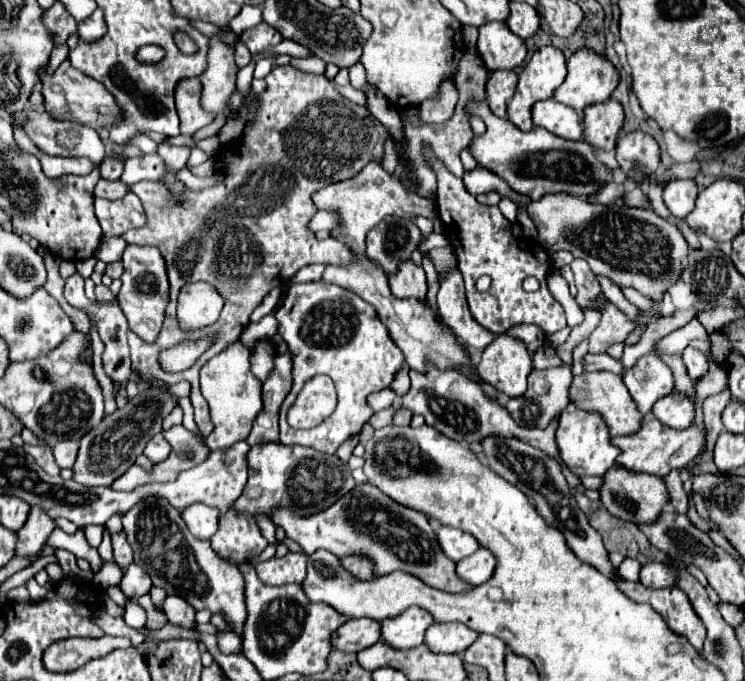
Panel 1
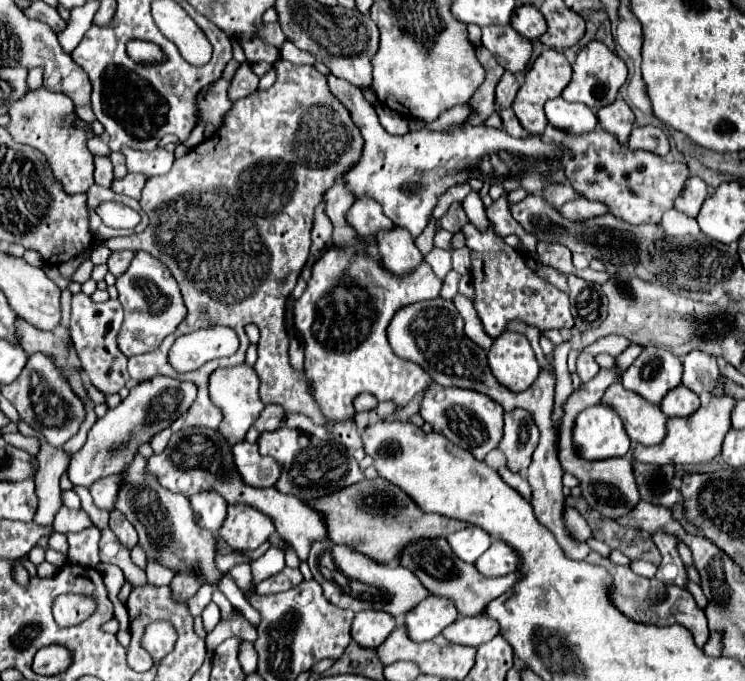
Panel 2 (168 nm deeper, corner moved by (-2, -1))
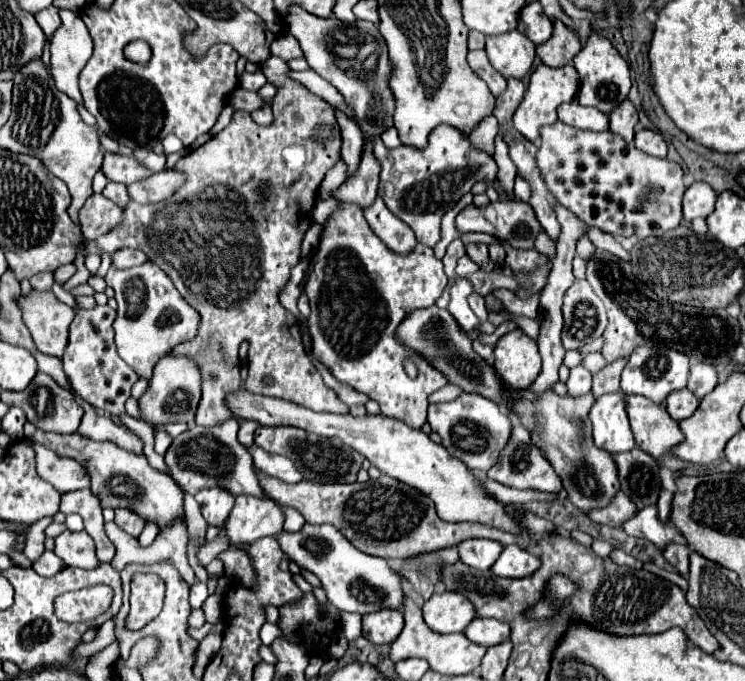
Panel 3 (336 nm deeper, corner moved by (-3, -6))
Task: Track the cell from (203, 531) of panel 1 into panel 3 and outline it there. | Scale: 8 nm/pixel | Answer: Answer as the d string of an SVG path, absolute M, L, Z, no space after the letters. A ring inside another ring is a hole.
M208 487L208 489L198 491L196 501L200 505L200 511L206 523L214 527L220 527L226 523L234 505L234 497L222 491L222 487Z

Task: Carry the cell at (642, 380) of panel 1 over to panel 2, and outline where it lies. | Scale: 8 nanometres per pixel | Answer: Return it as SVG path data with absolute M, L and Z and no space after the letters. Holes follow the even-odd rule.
M647 346L641 356L625 370L621 384L643 396L651 404L659 404L663 396L681 384L683 366L675 354L663 348Z

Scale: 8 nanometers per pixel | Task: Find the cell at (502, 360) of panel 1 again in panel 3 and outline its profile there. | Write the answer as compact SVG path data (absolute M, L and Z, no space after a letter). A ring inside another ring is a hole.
M514 329L498 339L494 357L494 367L500 377L516 389L530 387L542 369L536 341L524 335L520 329Z

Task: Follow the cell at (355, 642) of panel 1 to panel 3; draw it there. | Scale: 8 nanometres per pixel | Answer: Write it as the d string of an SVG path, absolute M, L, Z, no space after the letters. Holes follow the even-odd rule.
M386 609L386 611L376 611L376 613L368 613L362 617L362 635L366 635L368 641L372 643L392 643L402 627L404 627L404 617L402 611L394 611L394 609Z

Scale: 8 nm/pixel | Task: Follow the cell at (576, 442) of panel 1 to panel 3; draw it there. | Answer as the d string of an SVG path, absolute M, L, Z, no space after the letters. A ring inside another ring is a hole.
M610 393L596 399L590 409L594 443L608 453L630 451L634 447L632 429L626 415L624 393Z

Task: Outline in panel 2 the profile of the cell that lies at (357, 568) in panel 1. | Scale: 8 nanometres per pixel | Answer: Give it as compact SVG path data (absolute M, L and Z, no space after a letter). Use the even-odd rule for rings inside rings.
M383 478L361 480L359 484L343 488L337 494L319 498L309 506L325 514L331 542L353 546L359 554L365 554L367 558L373 558L381 564L397 560L399 552L419 538L449 536L451 532L465 528L465 522L419 510L419 506L405 492Z

